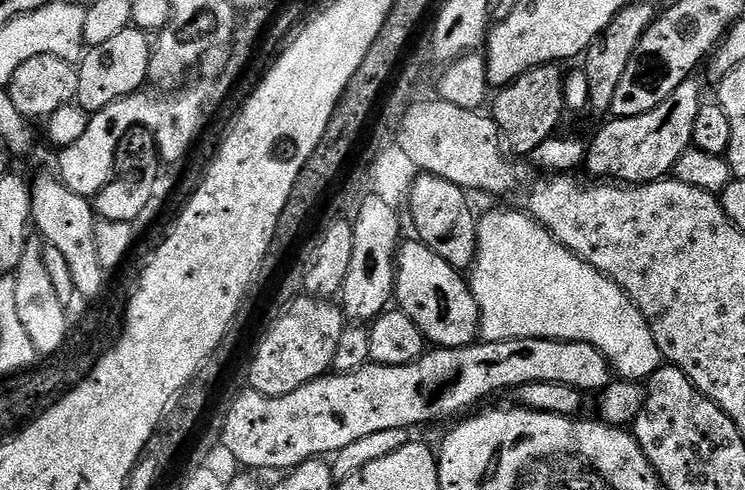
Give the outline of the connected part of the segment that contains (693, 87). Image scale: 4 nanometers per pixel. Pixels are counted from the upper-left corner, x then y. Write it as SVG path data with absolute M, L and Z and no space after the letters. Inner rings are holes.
M689 78L666 98L654 110L646 114L637 116L621 116L609 119L609 124L604 124L600 128L600 133L588 144L588 154L586 157L586 169L588 168L589 177L592 178L611 178L616 182L623 182L629 186L634 184L652 184L655 180L663 180L675 169L678 158L688 148L692 147L692 135L694 134L694 122L698 118L698 110L702 103L700 97L700 84L696 78Z

